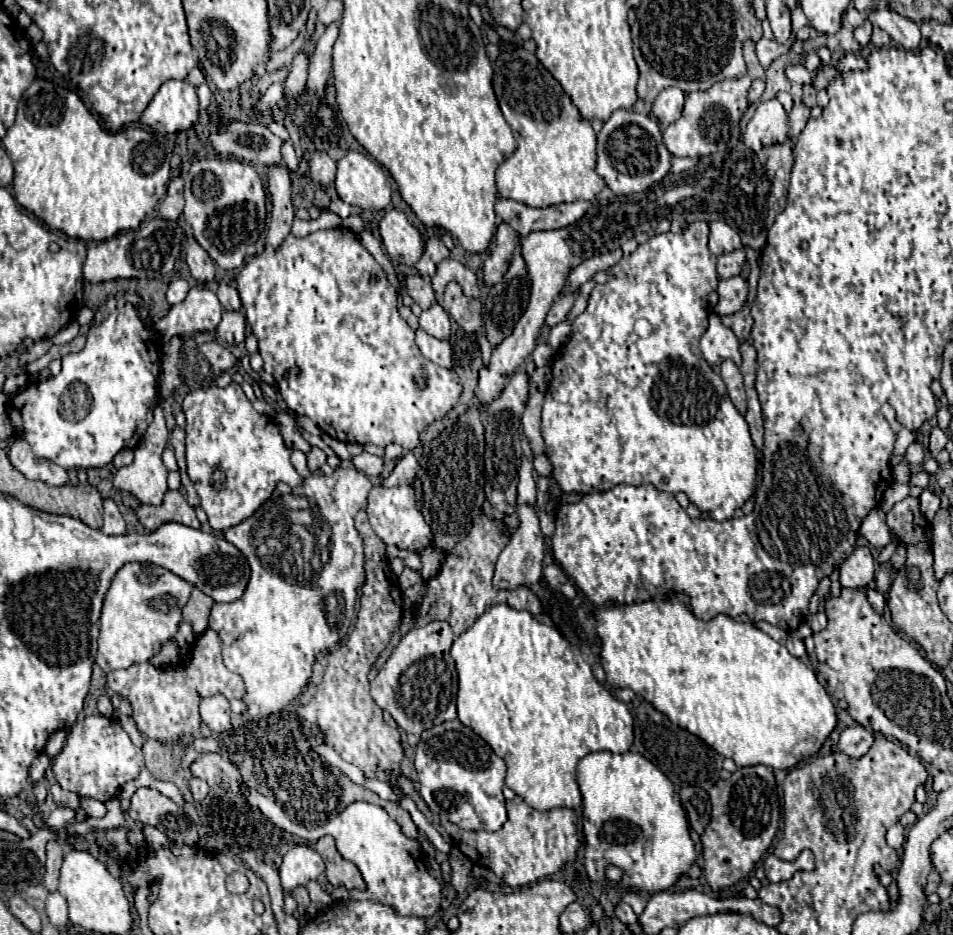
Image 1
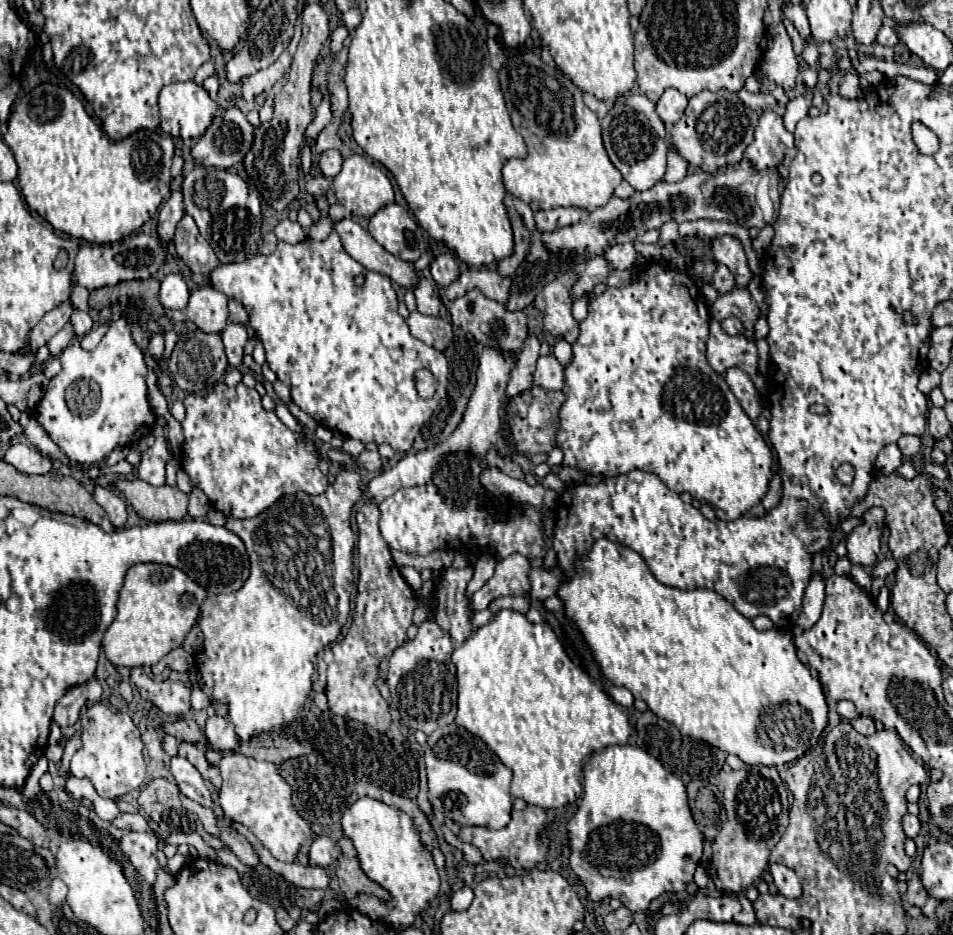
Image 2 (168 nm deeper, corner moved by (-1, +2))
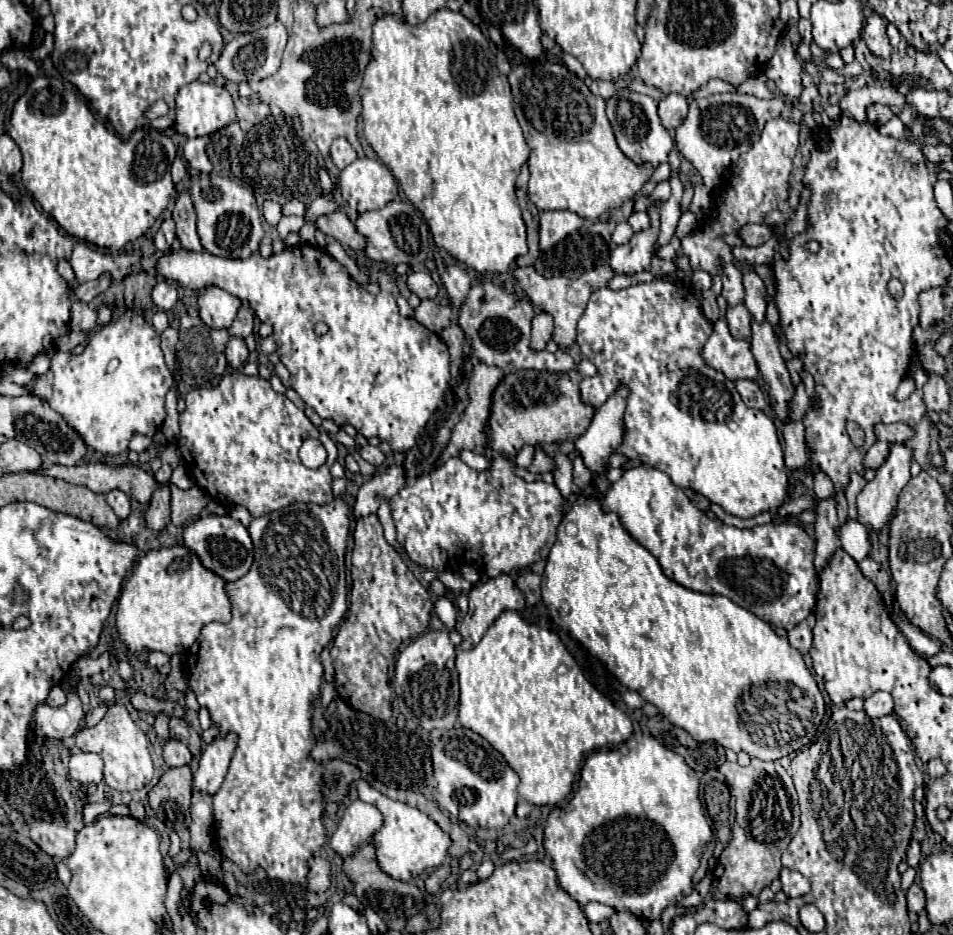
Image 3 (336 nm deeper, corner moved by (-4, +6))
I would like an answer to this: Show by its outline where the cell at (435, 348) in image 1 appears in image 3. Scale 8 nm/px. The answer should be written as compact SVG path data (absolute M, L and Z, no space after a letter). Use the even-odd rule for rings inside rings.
M424 299L414 311L414 319L422 323L428 331L442 333L452 323L452 309L440 305L434 299Z

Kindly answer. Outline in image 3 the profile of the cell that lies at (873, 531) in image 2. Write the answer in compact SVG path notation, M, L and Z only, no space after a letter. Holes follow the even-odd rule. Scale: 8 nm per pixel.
M890 445L890 455L882 467L876 469L876 477L866 483L866 487L860 491L856 503L858 503L858 521L862 525L868 525L870 531L880 531L888 525L892 519L892 511L896 507L896 499L902 491L902 487L910 479L910 461L912 451L906 445Z

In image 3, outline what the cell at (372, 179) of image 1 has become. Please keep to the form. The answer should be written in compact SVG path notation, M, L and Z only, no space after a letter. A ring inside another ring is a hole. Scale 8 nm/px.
M358 157L340 173L338 181L344 201L356 213L380 209L398 197L396 179L376 159Z

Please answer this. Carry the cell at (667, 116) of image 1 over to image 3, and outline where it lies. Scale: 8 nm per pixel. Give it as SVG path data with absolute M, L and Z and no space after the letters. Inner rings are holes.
M670 93L658 103L658 115L666 129L676 129L688 113L688 101L680 93Z

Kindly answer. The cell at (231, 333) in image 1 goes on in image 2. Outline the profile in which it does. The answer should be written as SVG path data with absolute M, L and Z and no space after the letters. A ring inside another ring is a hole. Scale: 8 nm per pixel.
M229 323L223 333L223 343L225 343L225 353L227 353L227 361L231 367L239 367L241 359L243 359L243 347L247 343L247 331L243 325L237 323Z

